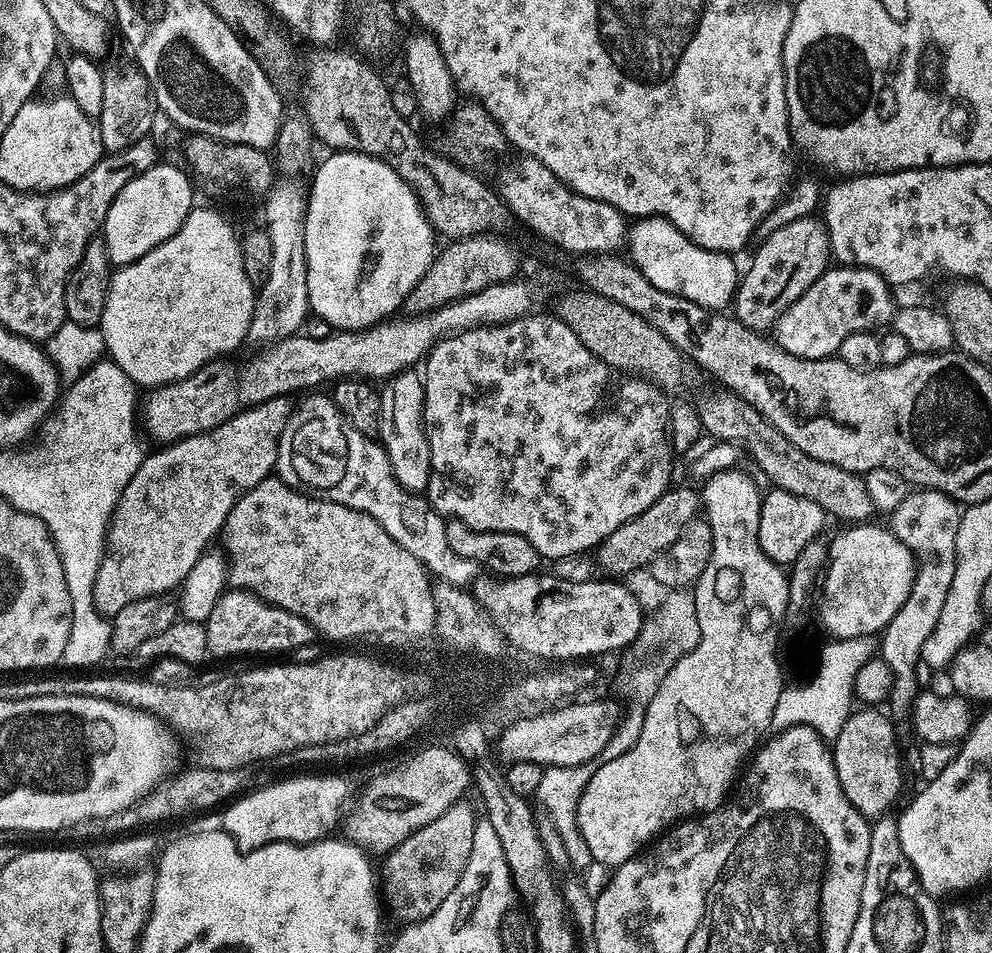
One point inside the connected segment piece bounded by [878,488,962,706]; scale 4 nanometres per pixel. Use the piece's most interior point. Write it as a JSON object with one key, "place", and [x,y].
{"place":[927,523]}

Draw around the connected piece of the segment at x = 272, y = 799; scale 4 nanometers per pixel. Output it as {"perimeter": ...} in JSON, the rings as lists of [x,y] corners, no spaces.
{"perimeter":[[[292,776],[289,780],[280,780],[277,784],[268,784],[257,792],[251,792],[235,797],[223,809],[223,831],[227,832],[243,853],[253,852],[267,844],[313,844],[315,840],[331,837],[335,833],[332,831],[341,823],[349,803],[348,780],[344,776]]]}

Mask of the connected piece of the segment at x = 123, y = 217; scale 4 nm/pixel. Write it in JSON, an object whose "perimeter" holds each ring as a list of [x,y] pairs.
{"perimeter":[[[158,162],[152,168],[139,172],[122,190],[108,208],[102,225],[102,235],[108,247],[108,258],[113,265],[133,264],[154,246],[166,242],[186,222],[192,212],[194,184],[183,167]]]}

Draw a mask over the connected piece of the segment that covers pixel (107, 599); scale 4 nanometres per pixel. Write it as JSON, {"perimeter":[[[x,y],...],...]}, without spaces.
{"perimeter":[[[275,396],[269,400],[263,400],[258,405],[245,407],[243,410],[237,412],[236,415],[231,416],[229,420],[222,422],[219,426],[212,428],[208,432],[203,432],[197,436],[188,436],[185,440],[177,440],[169,443],[167,446],[161,447],[164,449],[161,452],[154,453],[153,456],[152,453],[145,455],[142,466],[138,466],[134,478],[130,478],[130,482],[126,482],[126,490],[122,490],[122,498],[112,515],[112,523],[108,526],[106,554],[98,566],[98,578],[94,582],[94,602],[100,612],[111,618],[115,616],[118,610],[122,610],[122,606],[130,606],[130,602],[138,602],[142,598],[150,598],[151,596],[163,596],[171,593],[173,590],[179,589],[183,585],[184,579],[190,574],[191,568],[209,547],[207,545],[208,540],[214,539],[215,536],[217,539],[221,535],[226,518],[230,514],[230,510],[234,506],[236,499],[273,475],[276,459],[278,458],[278,446],[282,438],[282,430],[286,426],[288,417],[292,415],[293,407],[293,401],[289,397]]]}

